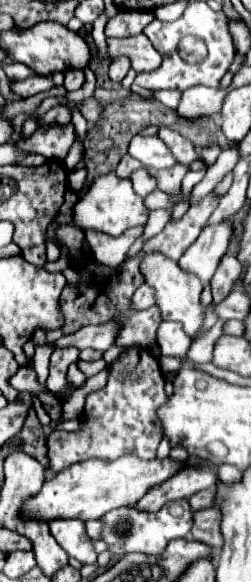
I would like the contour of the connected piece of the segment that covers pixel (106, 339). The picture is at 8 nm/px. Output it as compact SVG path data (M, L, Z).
M103 323L101 327L81 327L81 331L65 335L53 343L53 347L77 347L77 349L99 349L107 351L117 337L119 325L117 323Z

